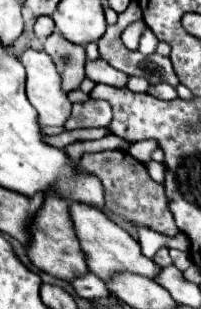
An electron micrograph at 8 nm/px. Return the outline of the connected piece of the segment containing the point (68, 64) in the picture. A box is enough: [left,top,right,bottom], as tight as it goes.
[43,32,85,92]

